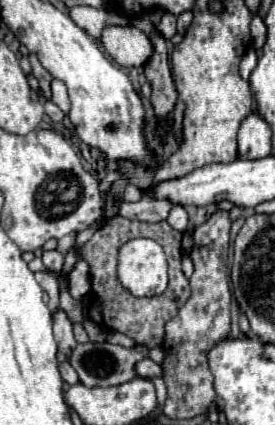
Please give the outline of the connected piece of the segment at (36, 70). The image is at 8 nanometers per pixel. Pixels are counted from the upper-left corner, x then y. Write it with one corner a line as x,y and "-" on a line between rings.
29,54
29,62
31,62
33,76
39,80
39,86
41,86
43,96
49,100
49,98
51,98
51,88
49,88
49,84
51,84
51,74
49,74
41,64
39,64
39,60
37,60
35,54

